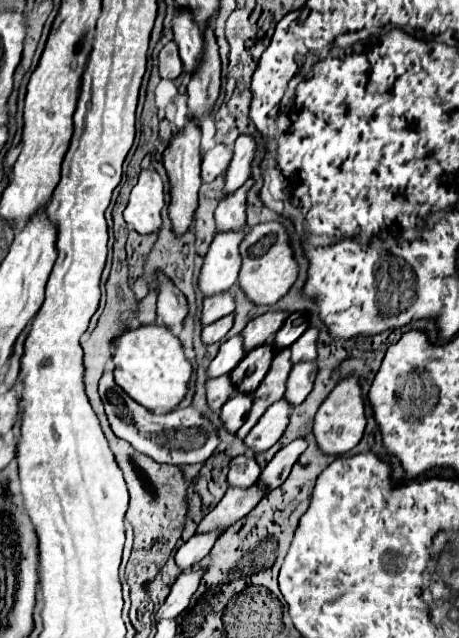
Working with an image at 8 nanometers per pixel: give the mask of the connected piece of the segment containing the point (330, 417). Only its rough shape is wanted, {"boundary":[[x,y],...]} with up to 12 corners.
{"boundary":[[356,375],[342,379],[320,405],[316,443],[348,453],[366,427]]}

